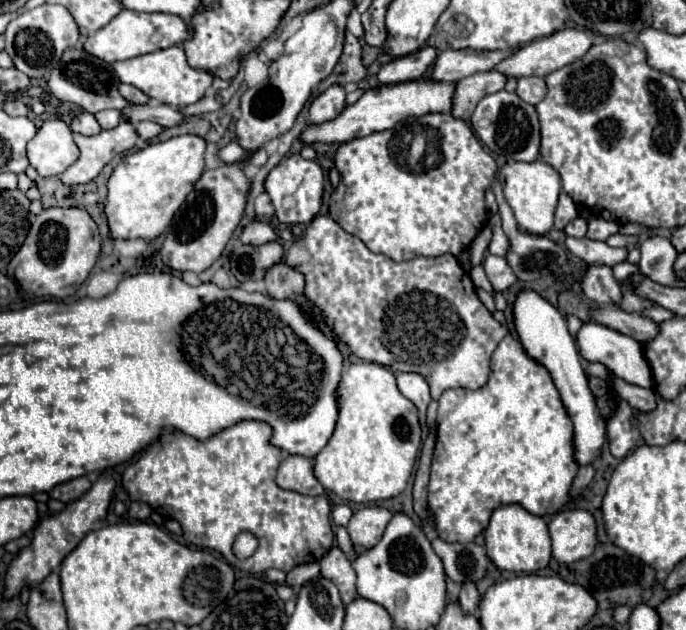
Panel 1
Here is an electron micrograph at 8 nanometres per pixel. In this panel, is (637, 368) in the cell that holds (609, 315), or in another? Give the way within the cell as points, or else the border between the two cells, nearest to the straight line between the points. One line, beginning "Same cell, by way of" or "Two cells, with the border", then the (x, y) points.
Two cells, with the border (593, 321), (621, 332), (623, 335), (631, 336), (643, 345)

